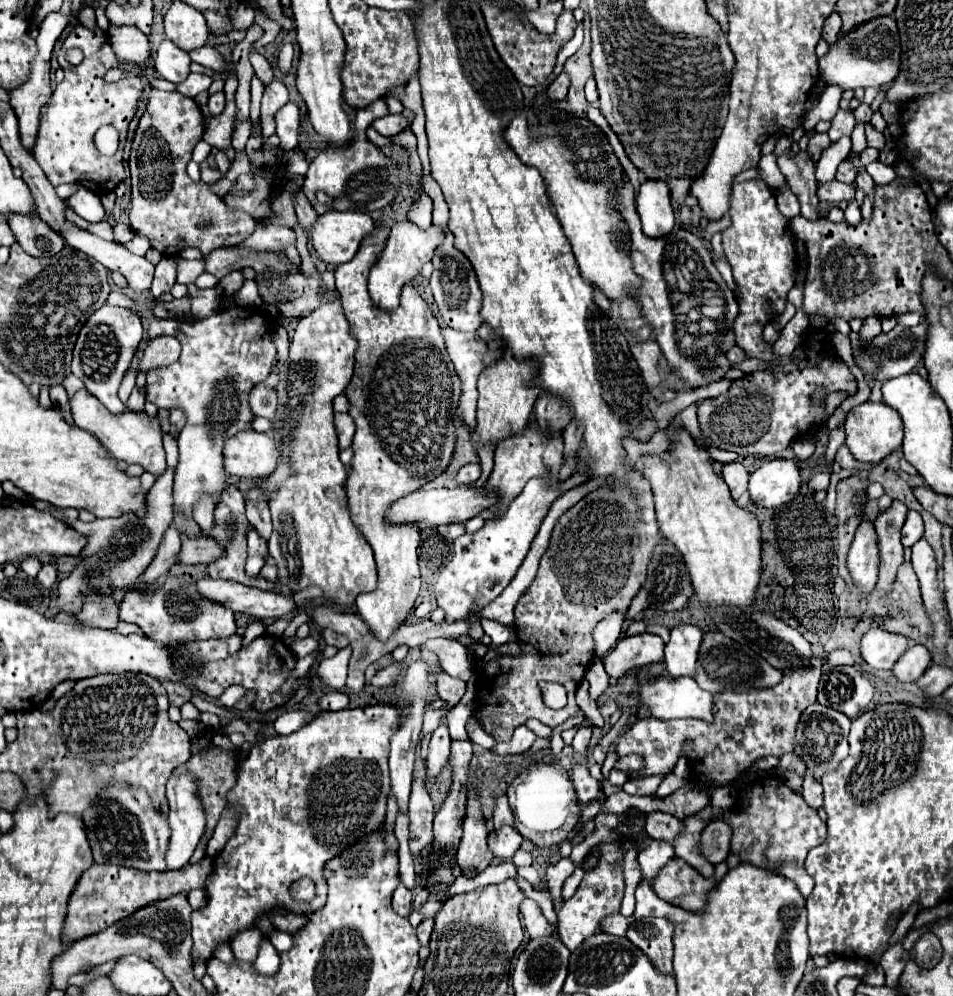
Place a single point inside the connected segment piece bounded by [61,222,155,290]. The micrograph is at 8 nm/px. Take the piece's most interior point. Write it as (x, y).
(139, 273)

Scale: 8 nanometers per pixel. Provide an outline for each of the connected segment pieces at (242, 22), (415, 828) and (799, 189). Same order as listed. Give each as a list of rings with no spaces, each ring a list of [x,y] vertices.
[[[245,3],[239,4],[235,18],[233,18],[233,24],[235,24],[235,30],[239,28],[249,28],[254,23],[255,10]]]
[[[423,780],[413,782],[411,800],[409,800],[409,850],[417,858],[425,846],[433,842],[433,804],[425,790]]]
[[[791,150],[777,156],[777,166],[787,178],[787,184],[791,192],[799,198],[801,204],[801,216],[807,220],[817,220],[817,180],[815,180],[815,162],[809,158],[807,152],[799,150],[791,156]]]

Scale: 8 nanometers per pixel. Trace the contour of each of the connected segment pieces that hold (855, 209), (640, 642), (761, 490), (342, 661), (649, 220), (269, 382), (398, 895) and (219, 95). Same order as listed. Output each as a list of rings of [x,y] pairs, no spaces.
[[[855,200],[845,210],[845,222],[847,224],[859,224],[861,222],[861,210],[859,210],[859,204]]]
[[[635,634],[619,640],[615,650],[603,658],[603,666],[611,678],[621,678],[629,668],[639,668],[663,660],[663,640],[657,634]]]
[[[769,460],[751,474],[747,494],[751,502],[763,508],[777,508],[795,498],[799,484],[801,484],[801,474],[797,462]]]
[[[343,648],[333,658],[323,658],[321,664],[319,664],[319,668],[317,668],[319,680],[325,686],[333,688],[333,690],[343,690],[345,678],[347,678],[349,656],[351,656],[351,648]]]
[[[645,180],[641,184],[637,196],[637,212],[643,222],[643,232],[649,238],[667,236],[675,226],[669,188],[659,180]]]
[[[271,372],[269,378],[263,384],[257,384],[257,388],[253,388],[253,392],[249,394],[249,402],[251,402],[251,410],[255,416],[265,416],[265,418],[273,418],[275,410],[277,410],[277,384],[279,376],[277,372]]]
[[[399,882],[399,886],[397,886],[395,892],[393,892],[393,908],[395,908],[395,912],[407,918],[409,912],[411,912],[411,902],[413,902],[411,890],[405,888],[403,882]]]
[[[215,92],[215,94],[211,94],[207,106],[209,106],[209,112],[211,112],[213,116],[221,114],[223,108],[225,108],[225,94],[223,94],[223,92]]]

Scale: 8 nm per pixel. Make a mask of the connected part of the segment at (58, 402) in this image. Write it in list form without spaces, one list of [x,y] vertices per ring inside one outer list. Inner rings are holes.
[[[51,386],[49,396],[51,396],[53,406],[57,406],[57,408],[67,408],[69,406],[69,396],[67,396],[63,386]]]

